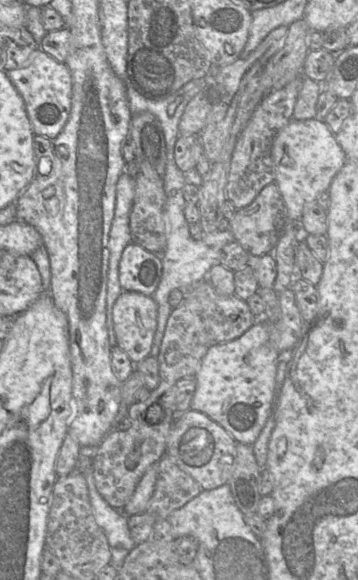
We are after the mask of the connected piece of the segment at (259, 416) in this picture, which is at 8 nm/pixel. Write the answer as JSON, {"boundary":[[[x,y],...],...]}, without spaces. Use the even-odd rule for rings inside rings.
{"boundary":[[[258,319],[240,337],[211,346],[195,375],[196,389],[190,410],[199,411],[222,426],[237,443],[253,445],[273,407],[279,353],[272,347],[266,319]]]}

